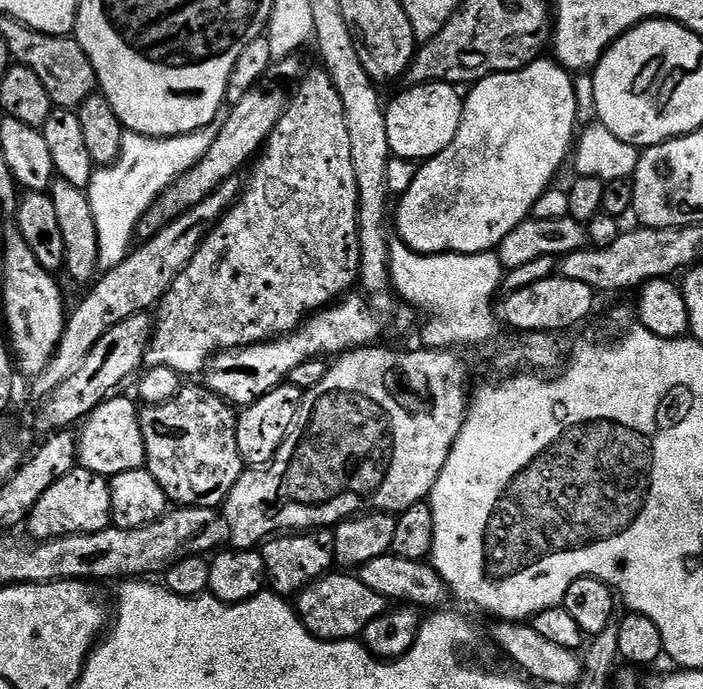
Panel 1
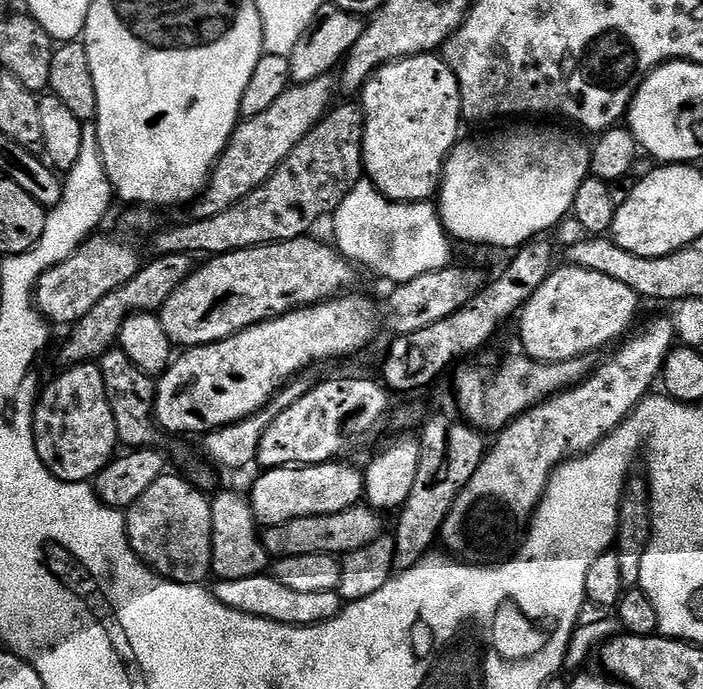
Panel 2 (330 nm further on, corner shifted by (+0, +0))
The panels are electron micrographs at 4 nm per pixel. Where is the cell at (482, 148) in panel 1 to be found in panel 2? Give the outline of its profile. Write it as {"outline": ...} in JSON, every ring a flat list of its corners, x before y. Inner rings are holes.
{"outline":[[508,128,501,136,466,140,457,143,448,155,438,189,440,221,445,232,456,242,465,240,468,244,519,249,541,234,548,234,563,216,571,213,578,186,590,176,589,145,560,128]]}

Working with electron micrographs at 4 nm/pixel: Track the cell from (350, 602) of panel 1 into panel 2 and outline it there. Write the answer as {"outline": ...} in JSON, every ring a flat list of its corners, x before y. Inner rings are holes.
{"outline":[[261,574,254,578,221,580,215,586,217,587,214,588,216,600,228,608,245,612,251,616,261,616,279,624,291,624,293,628,325,624,327,620,337,616,342,607,339,591,309,594,298,590,289,590,270,574]]}

